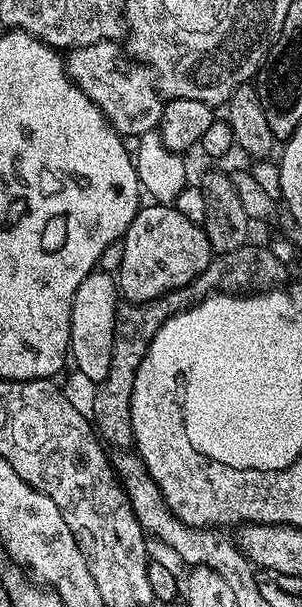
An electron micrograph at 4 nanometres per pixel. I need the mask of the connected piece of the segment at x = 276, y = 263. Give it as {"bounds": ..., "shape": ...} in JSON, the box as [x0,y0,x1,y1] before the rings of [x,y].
{"bounds":[92,243,284,446],"shape":[[[254,243],[241,246],[241,252],[230,253],[229,256],[217,260],[209,271],[200,271],[194,280],[184,287],[162,293],[151,301],[137,303],[122,303],[117,306],[115,315],[115,333],[112,339],[111,366],[108,367],[107,377],[97,382],[94,393],[94,413],[92,424],[103,442],[128,444],[133,446],[134,432],[130,422],[130,400],[132,399],[132,383],[134,372],[140,367],[156,331],[160,329],[173,313],[189,309],[191,305],[210,296],[211,293],[236,293],[245,295],[251,291],[265,291],[277,286],[282,277],[284,265],[268,247],[259,250]]]}

